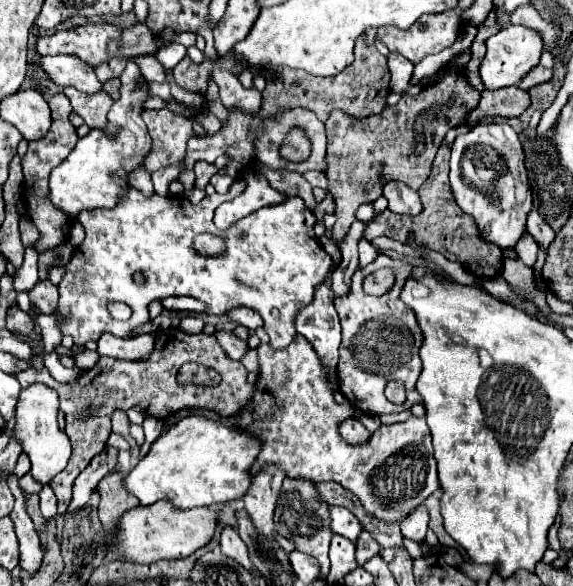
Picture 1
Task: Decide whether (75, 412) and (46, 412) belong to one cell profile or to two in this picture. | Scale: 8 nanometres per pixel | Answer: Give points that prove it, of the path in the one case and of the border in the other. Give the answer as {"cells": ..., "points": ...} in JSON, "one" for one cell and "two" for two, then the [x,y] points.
{"cells":"two","points":[[21,388],[28,388],[30,385],[39,382],[51,387],[54,391],[58,392],[59,410]]}

